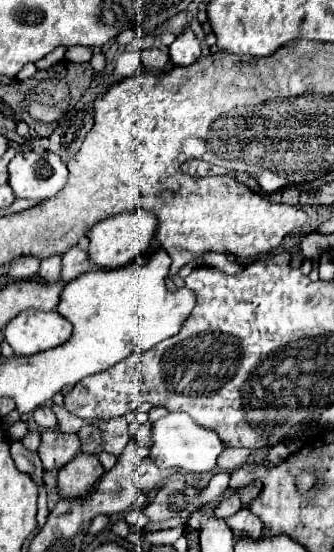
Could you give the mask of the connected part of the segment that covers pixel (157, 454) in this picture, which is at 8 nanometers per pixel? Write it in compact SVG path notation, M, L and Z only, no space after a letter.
M171 412L165 418L159 418L151 422L153 434L151 434L151 446L149 446L149 458L159 466L159 468L183 468L193 474L207 472L215 466L219 454L223 452L223 444L217 436L217 432L205 430L203 426L195 424L191 416L185 412Z

